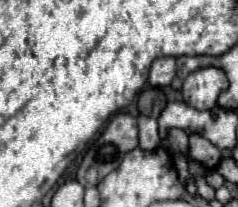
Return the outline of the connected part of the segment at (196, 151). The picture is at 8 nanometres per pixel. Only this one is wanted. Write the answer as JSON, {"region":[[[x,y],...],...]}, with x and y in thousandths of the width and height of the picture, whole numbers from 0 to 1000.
{"region":[[[803,652],[794,671],[794,768],[845,787],[861,816],[912,807],[929,778],[929,729],[861,662]]]}

